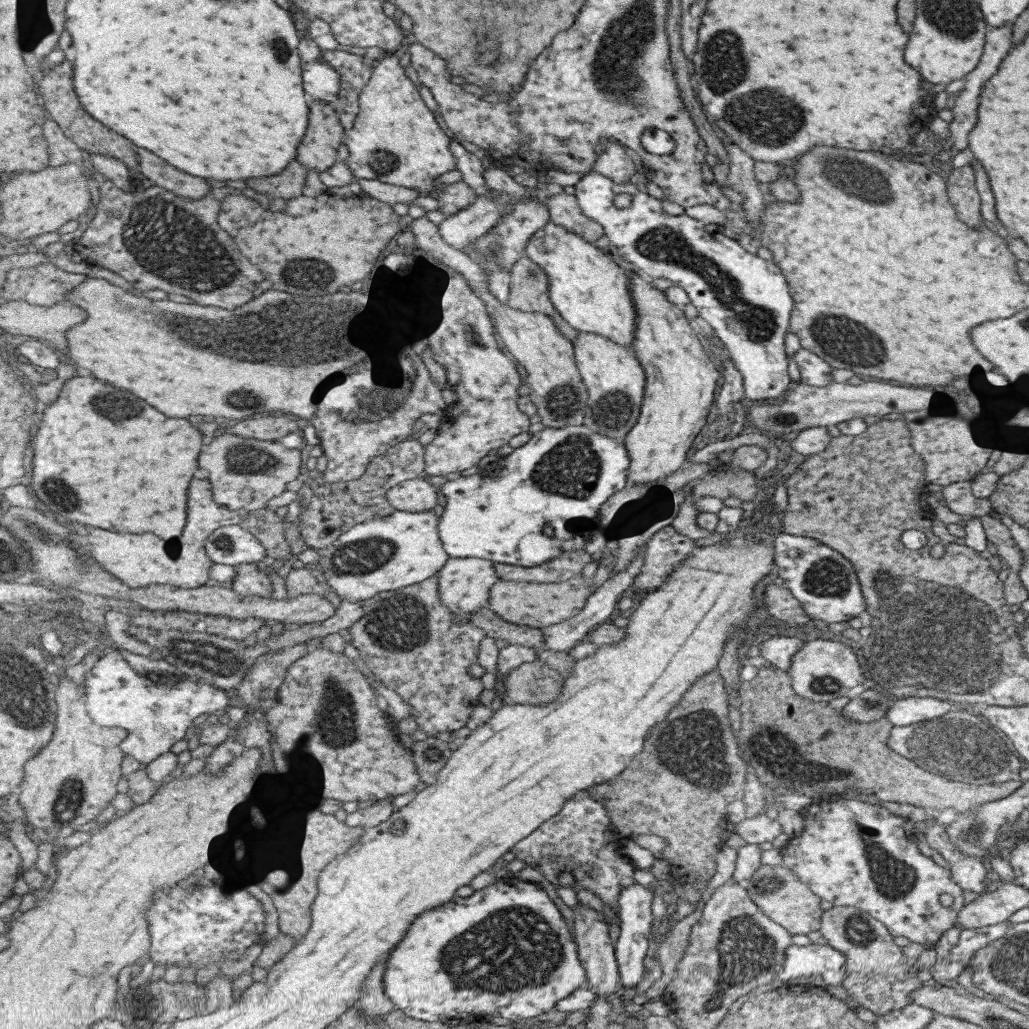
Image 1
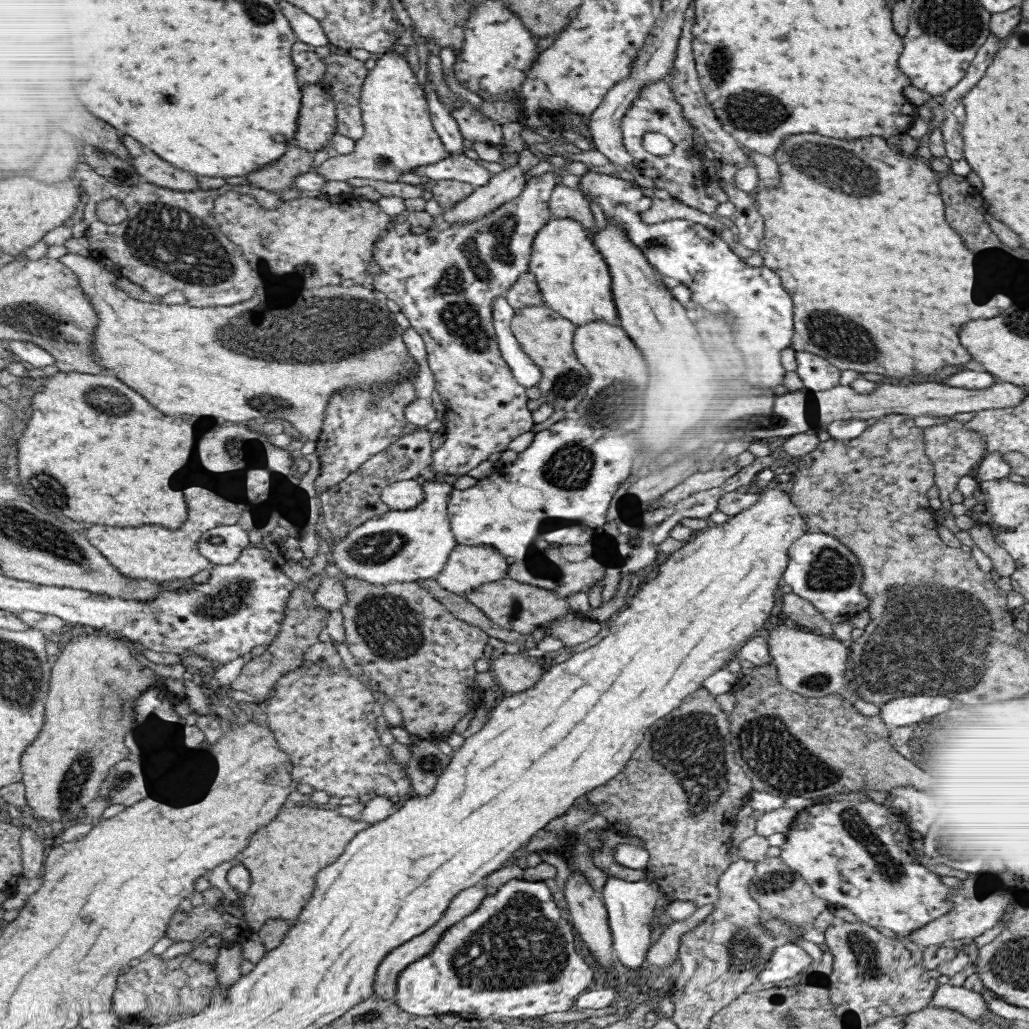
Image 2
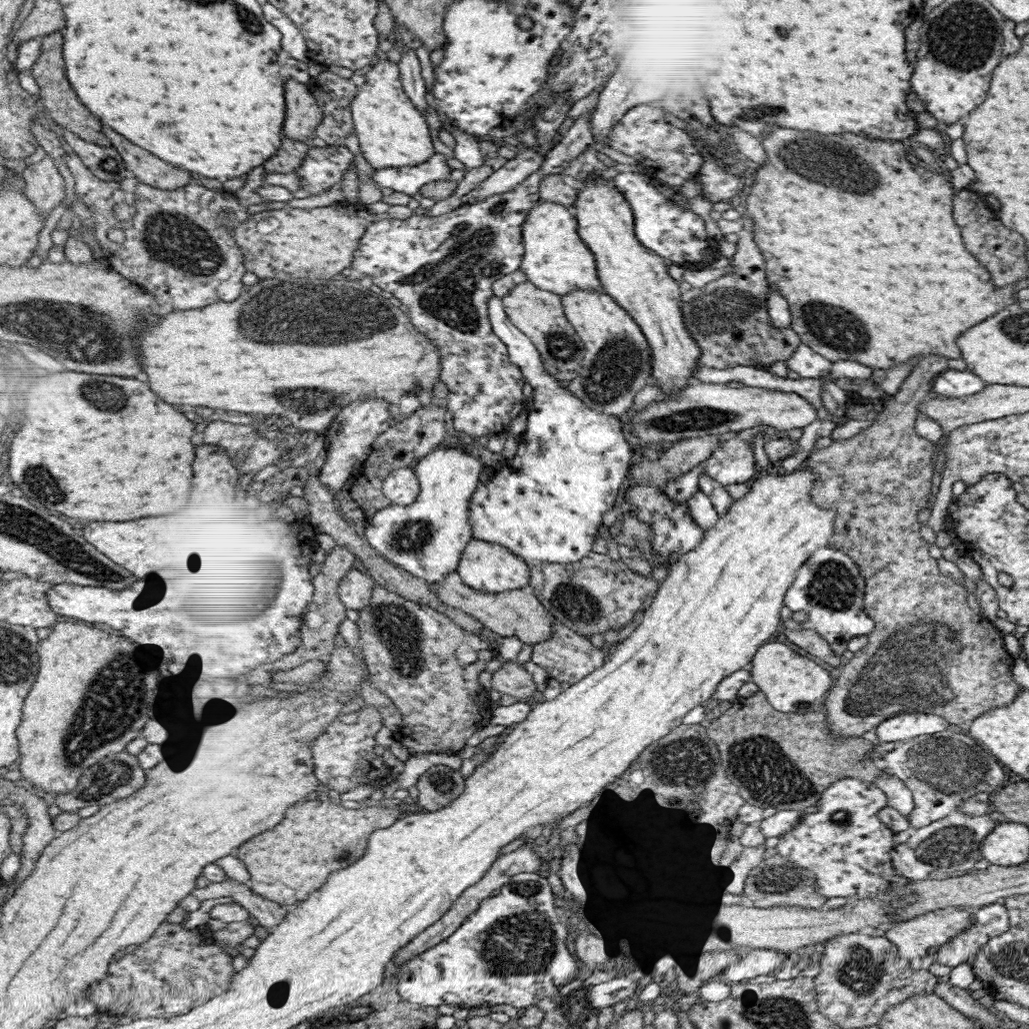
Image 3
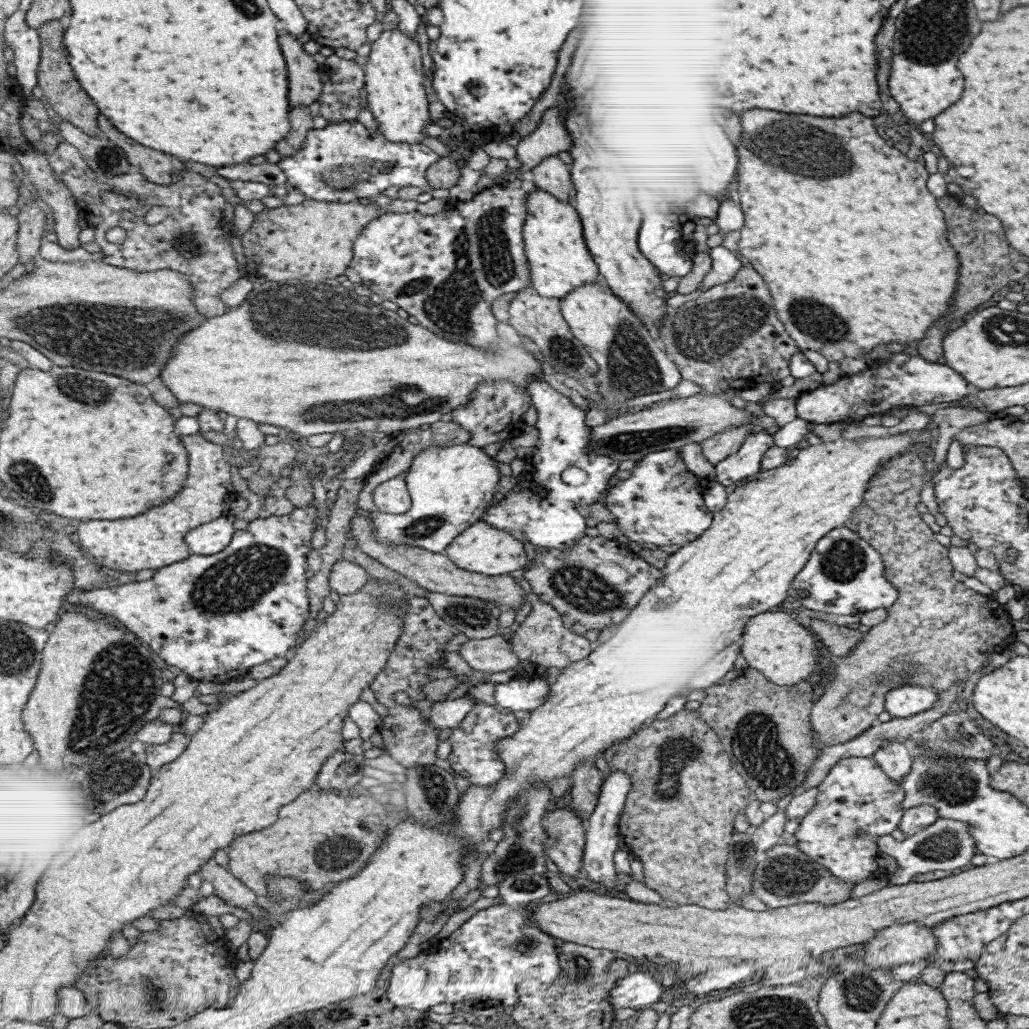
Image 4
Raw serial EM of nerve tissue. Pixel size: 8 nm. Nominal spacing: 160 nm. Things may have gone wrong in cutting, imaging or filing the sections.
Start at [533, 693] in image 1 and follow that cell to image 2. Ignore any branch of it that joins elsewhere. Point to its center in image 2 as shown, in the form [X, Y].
[515, 673]

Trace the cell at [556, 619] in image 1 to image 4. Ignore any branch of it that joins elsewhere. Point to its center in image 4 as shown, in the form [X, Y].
[438, 573]

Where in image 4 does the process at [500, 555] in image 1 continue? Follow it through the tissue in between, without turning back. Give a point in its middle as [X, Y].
[542, 511]

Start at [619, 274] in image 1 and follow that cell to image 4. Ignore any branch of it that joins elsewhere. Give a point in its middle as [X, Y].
[553, 239]

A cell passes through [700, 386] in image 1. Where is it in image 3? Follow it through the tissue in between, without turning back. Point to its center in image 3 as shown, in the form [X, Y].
[631, 274]

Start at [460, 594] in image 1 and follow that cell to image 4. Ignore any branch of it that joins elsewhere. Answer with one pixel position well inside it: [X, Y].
[483, 549]

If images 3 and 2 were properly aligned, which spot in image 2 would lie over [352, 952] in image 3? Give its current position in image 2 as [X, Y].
[345, 960]

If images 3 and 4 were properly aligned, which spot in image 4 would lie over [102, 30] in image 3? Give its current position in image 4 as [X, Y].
[107, 30]

